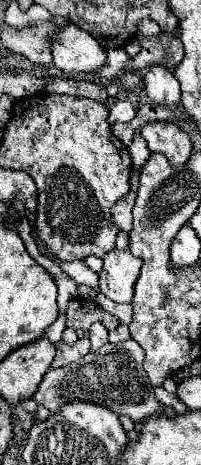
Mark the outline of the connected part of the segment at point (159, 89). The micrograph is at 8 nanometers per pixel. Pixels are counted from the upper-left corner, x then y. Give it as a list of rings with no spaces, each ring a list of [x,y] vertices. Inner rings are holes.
[[[163,66],[149,68],[143,76],[143,82],[145,82],[147,96],[155,104],[161,104],[161,106],[179,104],[179,96],[181,96],[179,82],[173,78],[173,74],[167,68],[163,68]]]

